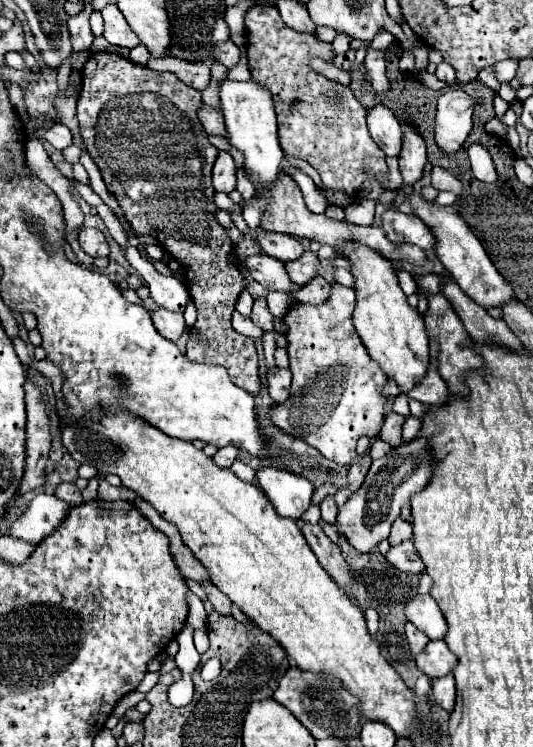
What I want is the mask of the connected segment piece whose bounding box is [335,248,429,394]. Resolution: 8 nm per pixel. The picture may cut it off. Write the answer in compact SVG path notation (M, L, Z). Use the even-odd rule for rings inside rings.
M373 248L335 250L351 262L351 274L355 278L357 302L353 310L353 326L357 328L371 358L377 360L383 372L401 386L403 394L407 394L421 382L429 368L429 336L423 324L423 316L417 312L417 308L409 306L407 296L397 282L397 272L385 256L379 256L373 252Z

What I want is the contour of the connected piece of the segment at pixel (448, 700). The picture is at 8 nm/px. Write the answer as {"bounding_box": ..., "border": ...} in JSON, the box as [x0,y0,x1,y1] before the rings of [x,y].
{"bounding_box":[433,674,455,712],"border":[[[447,674],[447,676],[441,676],[441,678],[433,680],[433,696],[435,696],[435,702],[441,708],[445,708],[447,712],[453,710],[453,704],[455,704],[455,680],[453,680],[453,674]]]}

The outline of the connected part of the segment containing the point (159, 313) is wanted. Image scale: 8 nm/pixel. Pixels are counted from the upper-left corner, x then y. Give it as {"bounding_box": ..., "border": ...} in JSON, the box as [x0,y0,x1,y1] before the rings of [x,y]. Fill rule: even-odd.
{"bounding_box":[153,308,185,342],"border":[[[157,308],[153,314],[153,324],[155,328],[171,342],[177,342],[181,338],[181,334],[185,332],[185,320],[183,320],[183,314],[181,312],[169,312],[169,310],[163,310],[163,308]]]}

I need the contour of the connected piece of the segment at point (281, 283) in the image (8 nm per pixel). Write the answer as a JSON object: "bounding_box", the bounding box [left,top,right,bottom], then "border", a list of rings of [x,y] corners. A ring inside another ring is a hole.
{"bounding_box":[231,254,297,304],"border":[[[231,254],[231,262],[245,268],[251,274],[251,278],[255,282],[259,282],[261,286],[265,286],[269,290],[285,292],[289,296],[289,304],[297,302],[291,294],[291,280],[285,272],[285,264],[279,262],[277,258],[271,258],[267,254],[253,254],[253,256],[247,256],[243,262],[239,262],[239,258],[235,254]]]}

